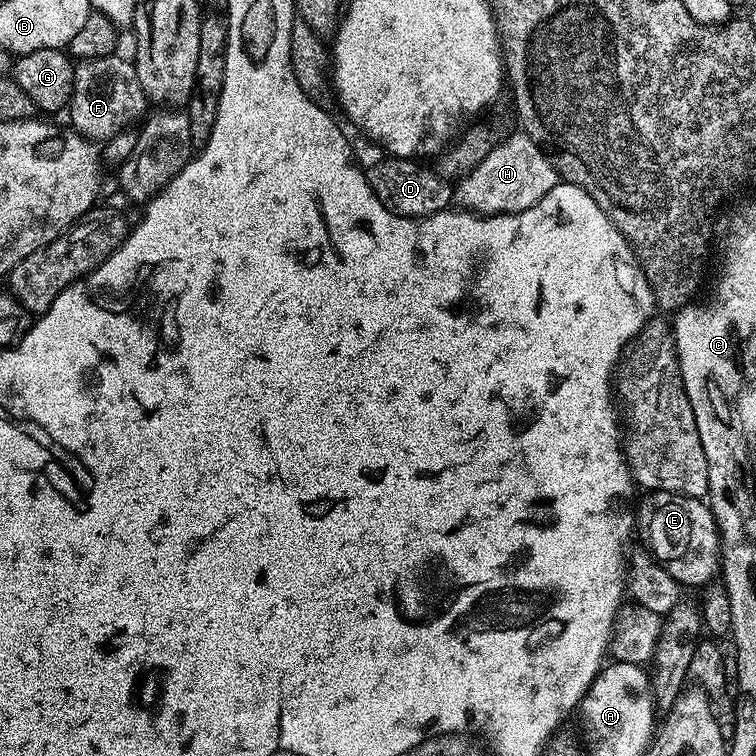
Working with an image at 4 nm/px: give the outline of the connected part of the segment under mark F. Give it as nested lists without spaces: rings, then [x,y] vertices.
[[[113,54],[106,58],[81,60],[75,65],[75,70],[74,90],[66,116],[72,119],[71,127],[84,139],[107,142],[113,136],[127,133],[131,129],[128,127],[132,123],[135,125],[145,115],[144,107],[149,107],[150,101],[142,90],[140,74],[133,61],[131,64],[130,61],[123,60],[120,54]]]

